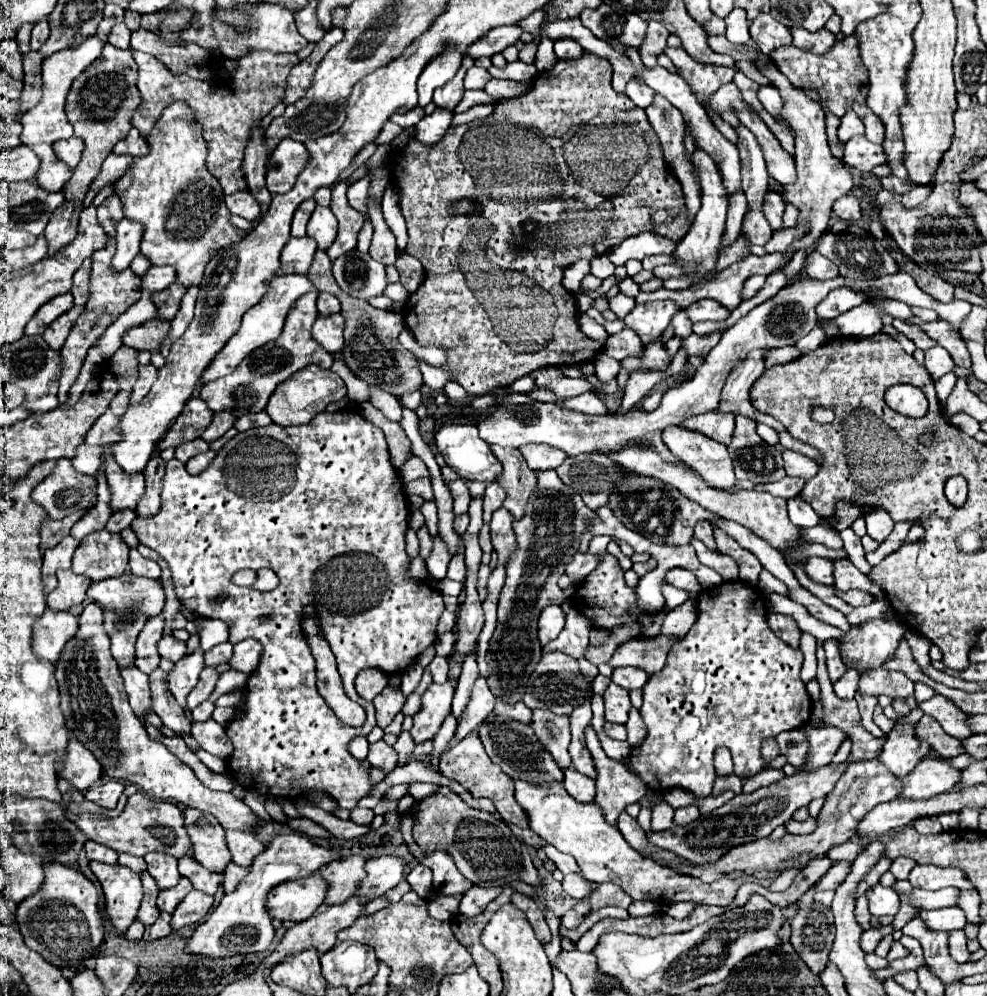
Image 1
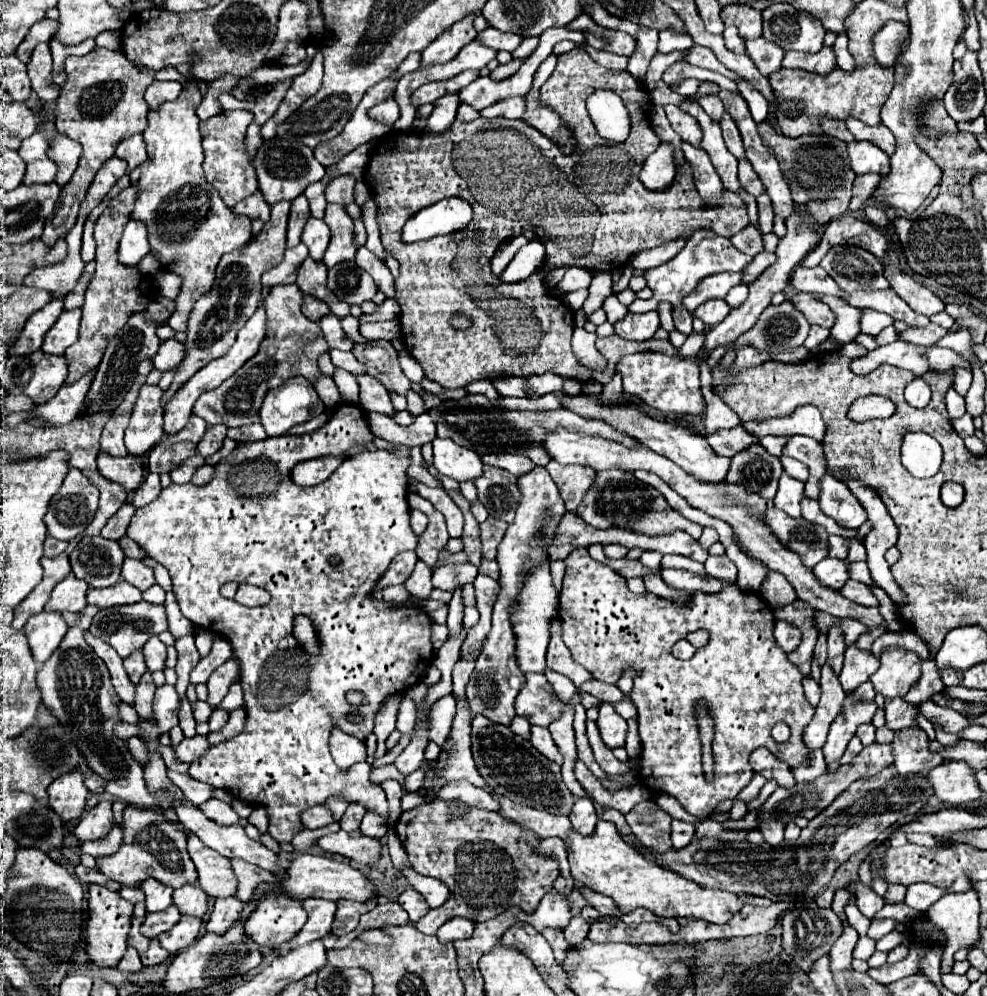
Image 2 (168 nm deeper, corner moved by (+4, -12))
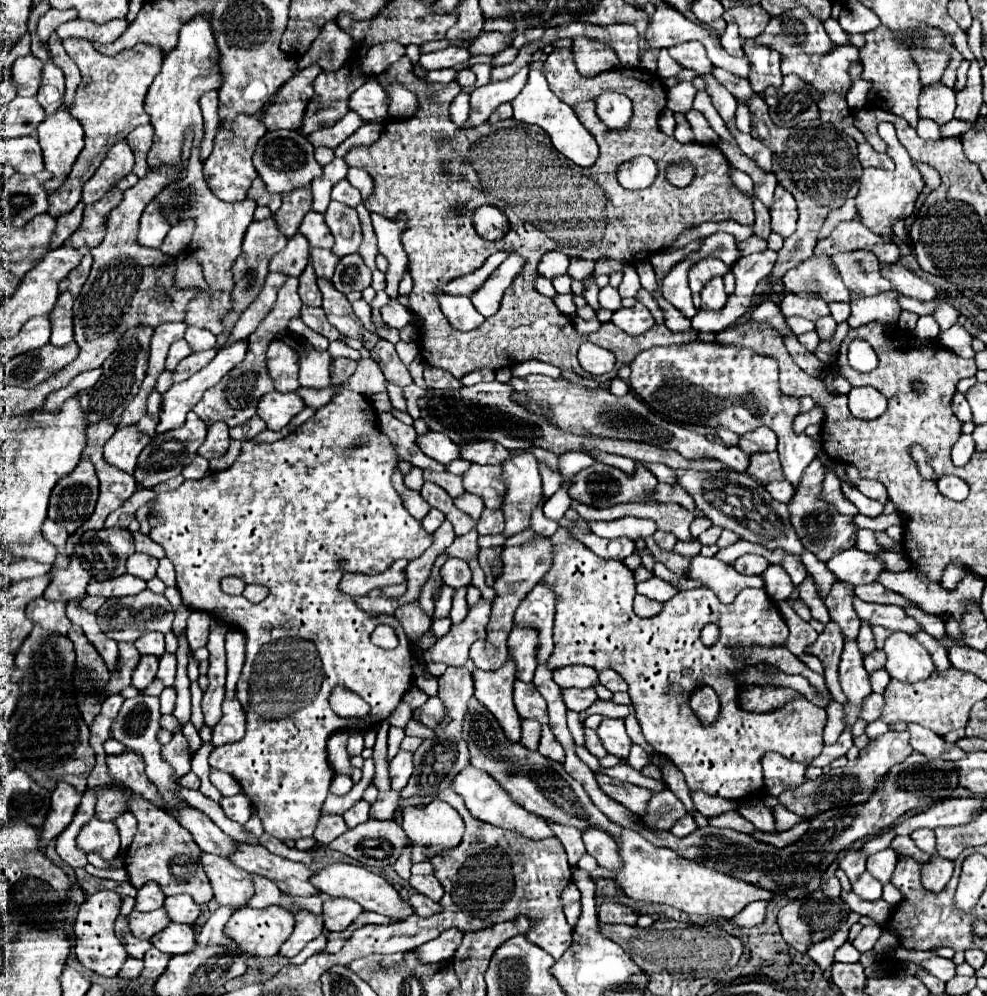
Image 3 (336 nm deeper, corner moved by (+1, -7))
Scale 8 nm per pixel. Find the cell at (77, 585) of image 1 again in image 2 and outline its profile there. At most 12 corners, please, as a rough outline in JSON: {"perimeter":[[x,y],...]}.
{"perimeter":[[70,574],[52,590],[46,612],[80,612],[86,582]]}

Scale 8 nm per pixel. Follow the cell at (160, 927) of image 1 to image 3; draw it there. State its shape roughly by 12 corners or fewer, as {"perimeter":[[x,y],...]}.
{"perimeter":[[151,947],[145,953],[143,979],[159,979],[169,955]]}

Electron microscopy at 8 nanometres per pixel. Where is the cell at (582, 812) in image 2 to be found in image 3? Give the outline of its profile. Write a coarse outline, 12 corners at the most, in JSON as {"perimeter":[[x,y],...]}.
{"perimeter":[[601,829],[583,831],[587,853],[611,871],[623,865],[617,841]]}

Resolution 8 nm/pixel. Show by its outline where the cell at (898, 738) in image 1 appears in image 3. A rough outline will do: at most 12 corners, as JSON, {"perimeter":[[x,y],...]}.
{"perimeter":[[909,723],[913,749],[925,757],[957,761],[967,755],[955,743]]}

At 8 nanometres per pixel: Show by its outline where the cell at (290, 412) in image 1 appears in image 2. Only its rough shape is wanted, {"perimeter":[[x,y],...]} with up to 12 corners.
{"perimeter":[[288,378],[260,408],[268,436],[322,414],[326,406],[304,378]]}

